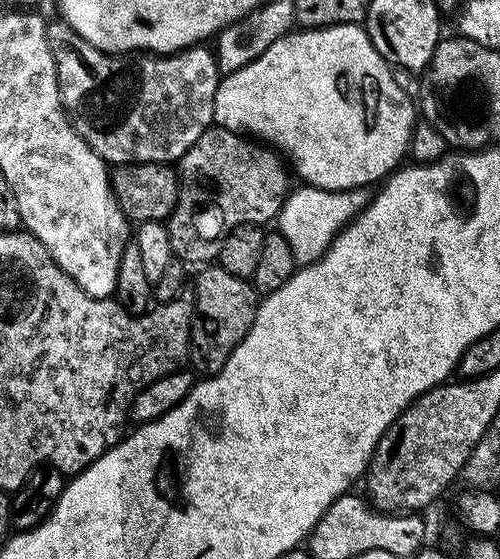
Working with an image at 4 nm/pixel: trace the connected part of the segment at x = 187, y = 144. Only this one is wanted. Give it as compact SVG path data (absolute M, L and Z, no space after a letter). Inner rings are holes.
M61 18L55 20L55 24L54 21L47 23L46 33L48 34L48 42L54 55L54 61L58 66L58 85L62 91L62 102L66 105L67 113L76 131L102 156L107 165L170 164L171 162L177 162L194 145L196 138L200 138L200 134L204 134L206 129L214 124L214 103L216 102L220 71L218 57L211 49L209 52L206 46L195 46L183 48L182 51L173 54L111 54L103 52L101 48L92 46L83 36L77 36L65 20Z

